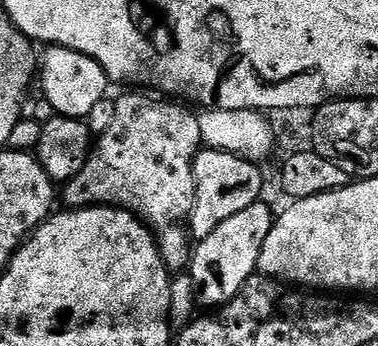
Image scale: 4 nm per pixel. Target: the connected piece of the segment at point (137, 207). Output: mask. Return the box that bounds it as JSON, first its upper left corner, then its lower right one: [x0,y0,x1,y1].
[61,93,203,273]

